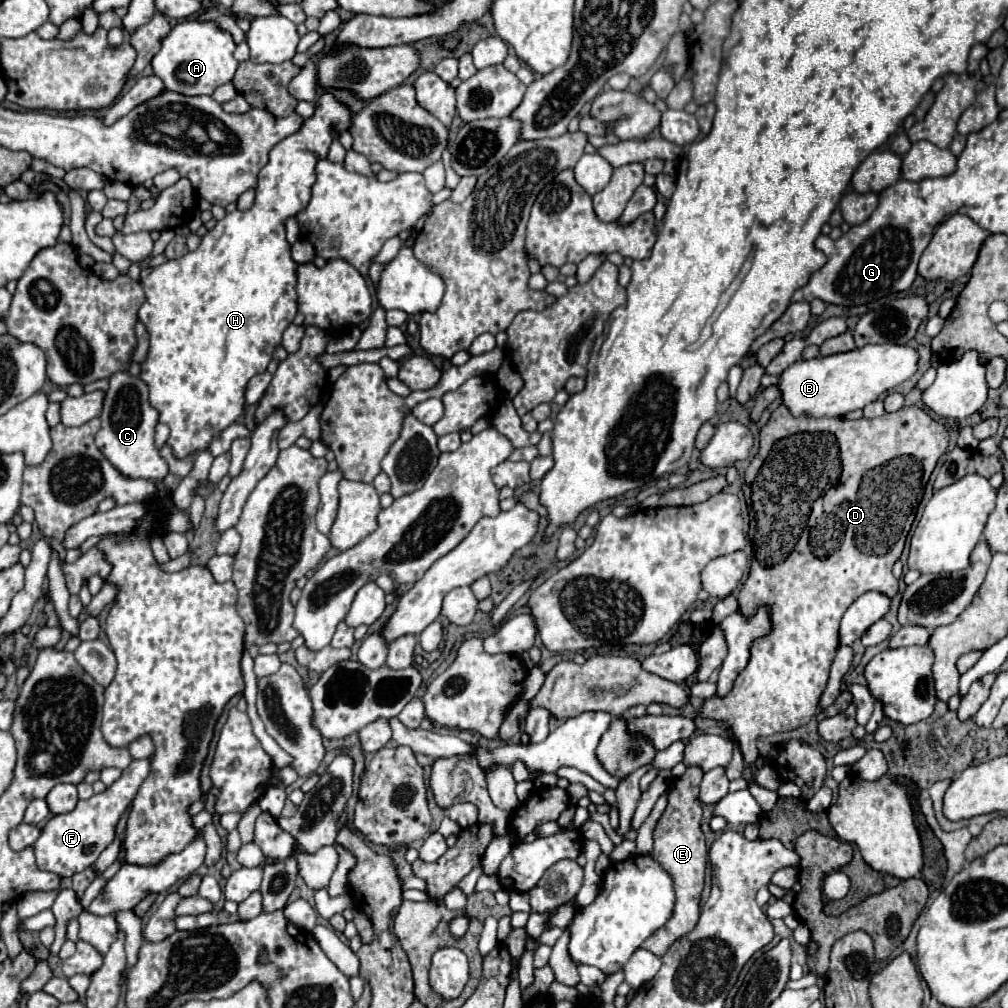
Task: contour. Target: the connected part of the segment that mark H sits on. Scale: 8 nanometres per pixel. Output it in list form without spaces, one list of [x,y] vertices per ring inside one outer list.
[[[322,93],[314,105],[314,117],[306,119],[298,133],[286,137],[270,151],[270,161],[258,175],[252,209],[228,213],[204,235],[196,251],[154,267],[154,271],[142,279],[146,303],[140,307],[138,317],[150,333],[150,351],[142,363],[140,377],[150,389],[150,405],[158,409],[160,423],[170,427],[168,445],[178,459],[208,449],[210,441],[242,415],[246,383],[250,377],[266,371],[274,347],[282,343],[282,333],[296,315],[294,271],[298,265],[290,257],[284,221],[302,211],[310,201],[318,155],[326,155],[332,143],[330,129],[336,127],[336,131],[344,131],[350,127],[352,119],[348,107],[338,103],[330,93]]]

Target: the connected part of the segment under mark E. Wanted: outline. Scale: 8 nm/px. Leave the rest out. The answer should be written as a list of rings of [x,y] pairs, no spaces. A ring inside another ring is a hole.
[[[688,767],[686,773],[674,781],[672,789],[668,791],[668,807],[654,829],[654,849],[650,855],[672,877],[674,893],[676,893],[672,917],[666,921],[664,927],[660,927],[654,935],[650,935],[646,943],[642,943],[642,949],[658,957],[662,957],[678,937],[692,931],[700,915],[700,893],[704,887],[704,869],[706,869],[706,859],[708,859],[704,835],[700,831],[702,805],[698,799],[698,787],[700,787],[702,775],[704,773],[700,767]]]

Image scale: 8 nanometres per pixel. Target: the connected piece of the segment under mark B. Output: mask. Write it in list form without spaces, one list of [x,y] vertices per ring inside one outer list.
[[[866,345],[846,353],[794,363],[780,375],[780,391],[784,405],[792,411],[792,415],[808,413],[812,417],[842,417],[850,411],[864,409],[882,393],[892,391],[900,383],[908,381],[916,369],[918,351],[908,345]]]

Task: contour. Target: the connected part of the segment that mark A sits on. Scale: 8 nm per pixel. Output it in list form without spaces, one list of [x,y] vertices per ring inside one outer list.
[[[188,19],[170,29],[170,33],[160,41],[160,51],[152,57],[154,75],[160,77],[166,89],[180,95],[212,95],[218,85],[230,83],[238,61],[234,59],[234,41],[232,35],[216,21]]]

